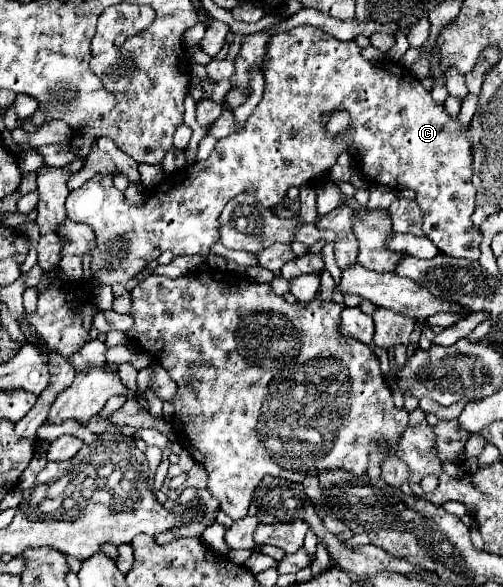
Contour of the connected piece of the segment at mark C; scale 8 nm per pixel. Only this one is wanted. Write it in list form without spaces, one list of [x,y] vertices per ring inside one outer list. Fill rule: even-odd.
[[[299,25],[291,31],[273,35],[267,43],[267,55],[261,67],[265,77],[263,99],[255,107],[245,129],[227,139],[219,139],[207,160],[193,164],[189,173],[177,171],[173,181],[159,185],[141,205],[131,205],[125,199],[125,193],[113,185],[111,175],[95,175],[83,187],[69,192],[65,203],[67,218],[75,223],[85,223],[95,231],[95,243],[89,253],[93,277],[81,279],[89,295],[105,285],[113,287],[113,297],[125,295],[127,281],[167,249],[173,255],[209,255],[209,247],[219,239],[219,215],[229,199],[247,191],[255,195],[263,207],[273,207],[283,201],[291,185],[314,184],[312,181],[331,169],[339,153],[349,147],[357,151],[357,161],[359,165],[365,165],[365,175],[369,175],[373,183],[395,191],[413,189],[417,193],[417,205],[427,215],[427,219],[423,219],[423,233],[441,253],[471,261],[479,259],[481,233],[477,233],[471,223],[471,213],[475,209],[471,139],[467,129],[461,127],[457,119],[449,117],[443,105],[431,99],[431,93],[411,71],[391,61],[365,61],[353,39],[337,41],[311,25]],[[339,105],[351,113],[351,133],[349,141],[337,143],[335,137],[321,127],[321,115],[335,111]]]

